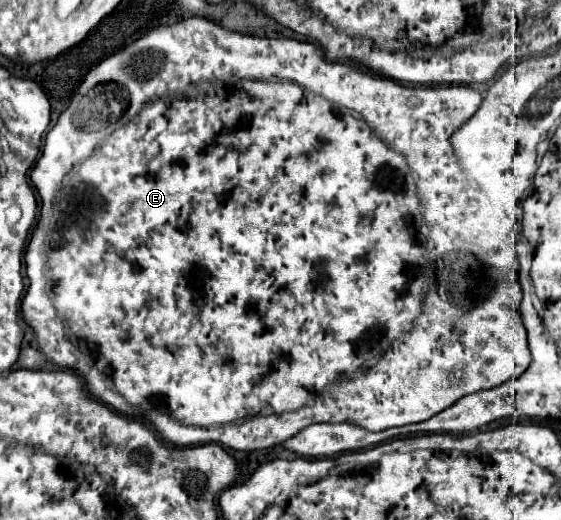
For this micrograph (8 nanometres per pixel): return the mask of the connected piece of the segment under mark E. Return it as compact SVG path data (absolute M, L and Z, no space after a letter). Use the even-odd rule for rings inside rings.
M191 17L191 19L187 19L187 21L181 21L181 23L177 23L177 25L169 25L169 27L157 27L157 29L153 29L153 31L149 31L149 33L147 33L147 35L145 35L145 37L141 37L141 39L137 39L137 41L133 41L133 43L131 43L131 45L129 45L129 47L125 47L125 49L121 49L121 51L119 51L119 53L115 53L115 55L111 55L111 57L107 57L107 59L105 59L105 61L101 61L101 63L99 63L99 65L97 65L97 67L95 67L95 69L91 69L91 71L89 71L89 73L87 73L87 77L85 77L85 81L83 81L83 83L81 83L81 85L79 85L79 89L77 89L77 93L75 93L75 97L73 97L73 101L71 101L71 105L69 105L69 107L67 107L67 109L65 109L65 111L63 111L63 113L61 113L61 117L59 117L59 121L57 121L57 125L55 125L55 127L53 127L53 129L51 129L51 131L49 131L49 133L47 133L47 137L45 137L45 147L43 147L43 153L41 153L41 157L39 157L39 161L37 161L37 163L35 163L35 167L33 167L33 171L30 171L30 174L29 174L29 176L30 176L30 179L31 179L31 181L33 181L33 185L35 185L35 187L36 187L36 189L37 189L37 191L39 191L39 195L41 195L41 202L42 202L42 206L41 206L41 216L40 216L40 220L39 220L39 221L38 221L38 223L37 223L37 225L36 225L36 229L35 229L35 230L34 230L34 232L33 232L33 239L31 239L31 245L29 245L29 249L27 249L27 253L25 253L25 261L27 261L27 277L29 277L29 281L31 281L31 285L29 285L29 289L27 289L27 293L25 293L25 297L23 297L23 303L21 303L21 311L23 311L23 317L25 317L25 321L27 321L27 323L29 323L29 325L31 325L31 327L33 327L33 331L35 331L35 335L37 335L37 343L39 343L39 349L41 349L41 351L43 351L43 353L45 353L45 355L47 355L47 357L49 357L49 359L51 359L51 361L53 361L53 364L54 364L54 366L55 366L55 367L57 367L57 368L60 368L60 369L64 369L64 367L65 367L65 369L73 369L73 371L77 371L77 373L79 373L79 375L83 375L83 377L85 377L85 383L87 383L87 389L89 389L89 391L91 391L91 395L95 395L95 397L97 397L97 399L101 399L101 401L103 401L103 403L105 403L105 405L111 405L111 407L115 407L115 409L117 409L117 411L121 411L121 413L123 413L123 415L131 415L131 417L133 417L133 415L137 415L137 413L135 413L135 407L133 407L133 405L139 405L139 407L141 407L141 409L143 409L143 411L149 411L149 415L145 415L145 413L143 413L143 415L139 415L139 417L143 417L143 419L145 419L145 421L149 421L149 423L151 423L151 425L153 425L153 427L155 427L155 431L157 431L157 433L159 433L159 437L161 437L161 439L163 439L163 441L167 441L167 443L173 443L173 445L179 445L179 447L189 447L189 445L203 445L203 443L219 443L219 445L223 445L223 447L227 447L227 449L235 449L235 451L255 451L255 449L267 449L267 447L275 447L275 445L281 445L281 443L283 443L283 441L287 441L287 439L291 439L291 437L293 437L293 435L297 435L297 433L299 433L299 431L303 431L303 429L305 429L305 427L309 427L309 425L313 425L313 423L341 423L341 421L349 421L349 423L355 423L355 425L359 425L359 427L365 427L365 429L369 429L369 431L383 431L383 429L389 429L389 427L401 427L401 425L409 425L409 423L421 423L421 421L427 421L427 419L431 419L431 417L433 417L433 415L437 415L437 413L441 413L441 411L445 411L445 409L447 409L447 407L451 407L451 405L455 405L455 403L457 403L457 401L459 401L459 399L461 399L461 397L465 397L465 395L471 395L471 393L475 393L475 391L481 391L481 389L493 389L493 387L495 387L495 385L501 385L501 383L505 383L505 381L509 381L509 379L513 379L513 377L517 377L517 375L521 375L521 373L523 373L523 371L525 371L525 369L527 369L527 367L529 367L529 361L531 361L531 355L529 355L529 349L527 349L527 331L525 331L525 327L523 327L523 321L521 321L521 315L519 315L519 311L517 311L517 309L513 309L513 307L511 307L511 295L509 295L509 285L511 285L511 279L509 279L509 277L507 277L507 273L505 273L505 271L503 271L503 269L501 269L501 267L503 267L503 263L501 263L501 261L433 261L433 255L441 255L441 251L451 251L451 253L471 253L471 255L503 255L503 249L505 249L505 245L509 245L509 239L511 239L511 235L509 235L509 233L511 233L511 229L513 229L513 227L509 227L509 223L507 223L507 217L505 217L505 213L503 213L503 211L501 211L501 209L499 209L499 207L495 207L495 205L493 205L493 203L491 203L491 199L489 199L489 197L487 197L487 195L485 195L485 193L483 193L483 191L481 191L481 189L479 189L479 185L477 185L477 183L475 183L475 181L473 181L473 179L471 179L471 177L469 177L469 175L467 175L467 173L465 173L465 169L463 169L463 167L461 167L461 163L459 163L459 159L457 159L457 157L455 157L455 153L453 153L453 149L451 149L451 143L449 143L449 137L451 137L451 135L453 135L453 133L455 133L455 131L457 131L457 129L459 129L459 127L461 127L461 125L463 125L463 123L465 123L465 121L467 121L467 119L469 119L469 117L473 117L473 113L475 113L475 111L477 111L477 107L479 107L479 105L481 105L481 99L483 99L483 97L481 97L481 93L479 93L479 91L477 91L477 89L473 89L473 87L469 87L469 85L457 85L457 87L405 87L405 85L401 85L401 83L395 83L395 81L393 81L393 79L389 79L389 77L379 77L379 75L377 75L377 73L371 73L371 71L369 71L369 69L365 69L365 67L361 67L361 65L359 65L359 67L357 67L357 65L353 65L353 63L351 63L351 61L349 61L349 63L343 63L343 61L329 61L329 59L325 59L325 57L323 57L323 51L321 51L321 49L319 49L319 47L317 47L317 45L311 45L311 43L303 43L303 41L295 41L295 39L261 39L261 37L251 37L251 35L241 35L241 33L233 33L233 31L227 31L227 29L223 29L223 27L219 27L219 25L215 25L215 23L211 23L211 21L207 21L207 19L201 19L201 17ZM249 79L285 79L285 81L291 81L291 83L285 83L285 81L249 81ZM84 185L85 185L85 186L86 186L86 187L94 187L94 188L95 188L95 189L97 189L97 193L99 193L99 195L101 195L101 197L103 197L103 201L105 201L105 205L103 205L103 209L101 209L101 213L97 213L97 217L95 217L95 221L93 221L93 219L89 219L89 221L85 221L85 223L83 223L83 221L67 221L67 217L65 217L65 219L63 219L63 218L62 218L62 214L63 214L63 212L64 212L64 211L65 211L65 210L66 210L66 209L67 209L67 206L68 206L68 200L69 200L69 198L68 198L68 193L71 193L71 192L73 192L73 191L74 191L74 190L78 190L78 191L83 191L83 190L84 190ZM417 199L419 199L419 200L420 200L420 207L421 207L421 213L422 213L422 217L423 217L423 218L422 218L422 219L421 219L421 221L420 221L420 222L419 222L419 223L418 223L418 225L417 225L417 226L416 226L416 228L417 228L417 231L418 231L418 232L417 232L417 233L415 233L415 227L413 227L413 219L415 219L415 215L417 215L417 213L419 213L419 201L417 201ZM430 262L435 262L435 278L434 278L434 279L432 279L432 281L431 281L431 275L430 275L430 274L429 274L429 273L428 273L428 271L427 271L427 270L426 270L426 269L425 269L425 268L427 268L427 267L428 267L428 266L429 266L429 263L430 263ZM407 263L425 263L425 265L423 265L423 274L424 274L424 276L425 276L425 278L426 278L426 282L425 282L425 284L424 284L424 287L423 287L423 293L424 293L424 301L423 301L423 305L421 305L421 313L420 313L420 315L419 315L419 317L417 317L417 319L415 319L415 321L413 321L413 327L401 327L401 331L399 331L399 335L393 335L393 337L397 337L397 339L391 339L391 337L389 337L389 335L391 335L391 333L389 333L389 331L387 331L387 325L385 325L385 323L389 323L389 321L391 321L391 319L395 319L395 317L397 317L397 312L398 312L398 311L399 311L399 309L398 309L398 308L399 308L399 307L397 307L397 305L399 305L399 303L401 303L401 285L405 285L405 277L407 277L407 269L405 269L405 265L407 265ZM379 305L388 305L388 307L387 307L387 315L383 315L383 313L379 313ZM83 343L89 343L89 347L93 347L93 343L97 343L97 345L99 345L99 363L101 363L101 367L105 367L105 369L107 369L107 371L109 371L109 375L111 375L111 379L113 379L113 385L115 385L115 389L117 389L117 391L119 391L119 393L117 393L117 391L113 391L113 385L111 385L111 383L109 383L109 379L107 379L107 377L105 377L105 375L103 375L103 373L101 373L101 371L99 371L99 369L97 369L97 367L95 367L95 363L93 363L93 359L91 359L91 357L93 357L93 353L91 353L91 355L83 355L83 353L81 353L81 351L79 351L79 349L81 349L81 347L83 347ZM345 379L349 379L349 383L341 383L341 387L329 387L329 385L333 385L333 383L339 383L339 381L345 381Z

